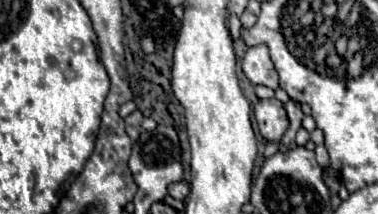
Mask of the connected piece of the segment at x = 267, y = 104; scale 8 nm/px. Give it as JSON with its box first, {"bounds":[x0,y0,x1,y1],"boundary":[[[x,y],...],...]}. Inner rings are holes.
{"bounds":[253,98,289,140],"boundary":[[[277,98],[261,100],[259,104],[255,104],[253,114],[257,120],[259,132],[265,140],[281,140],[281,136],[289,126],[289,120],[283,104]]]}

